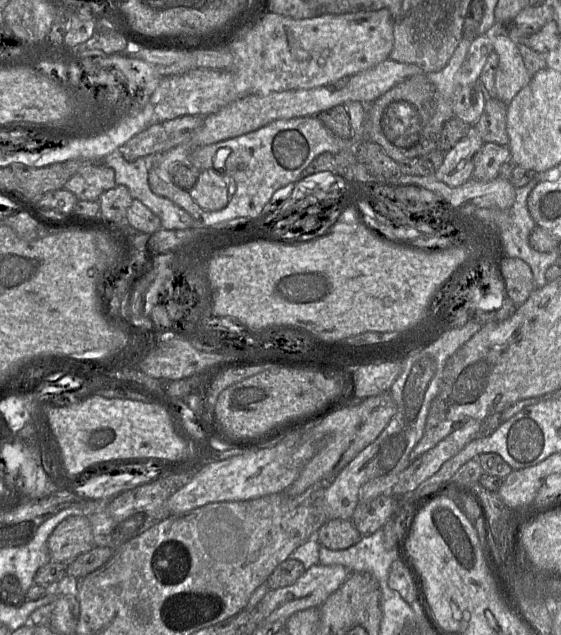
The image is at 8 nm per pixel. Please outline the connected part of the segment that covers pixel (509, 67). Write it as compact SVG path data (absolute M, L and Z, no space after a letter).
M497 23L487 31L485 35L492 39L494 51L499 55L499 64L496 71L497 98L508 104L518 94L518 92L528 84L532 75L526 68L518 45L509 37L505 24Z

